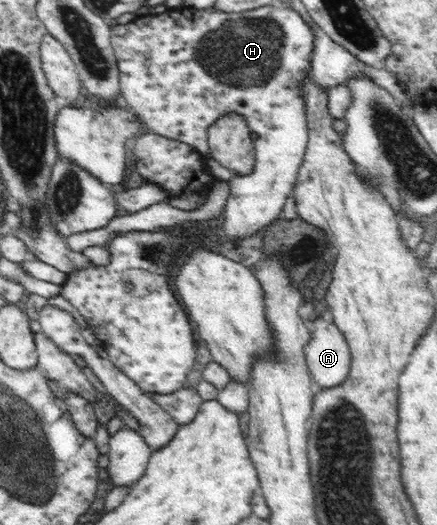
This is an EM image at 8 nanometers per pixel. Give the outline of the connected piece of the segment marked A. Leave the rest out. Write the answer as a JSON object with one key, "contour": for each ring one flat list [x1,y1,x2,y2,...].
{"contour":[[322,318,309,324,311,337,304,347,308,370,322,389,347,379,351,354,345,336,332,322]]}

